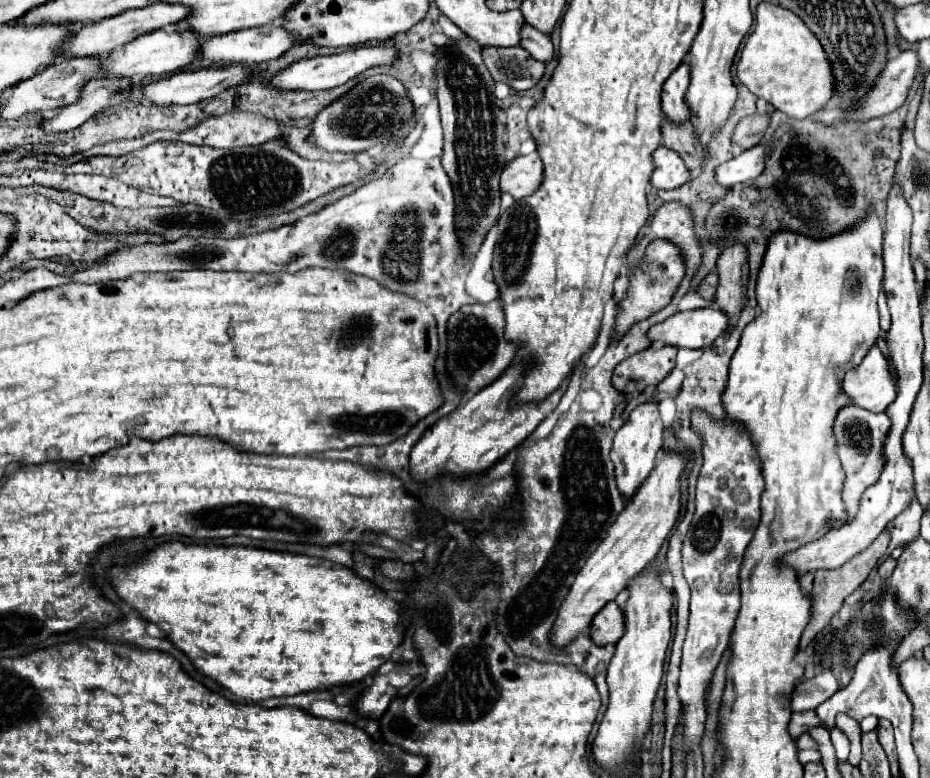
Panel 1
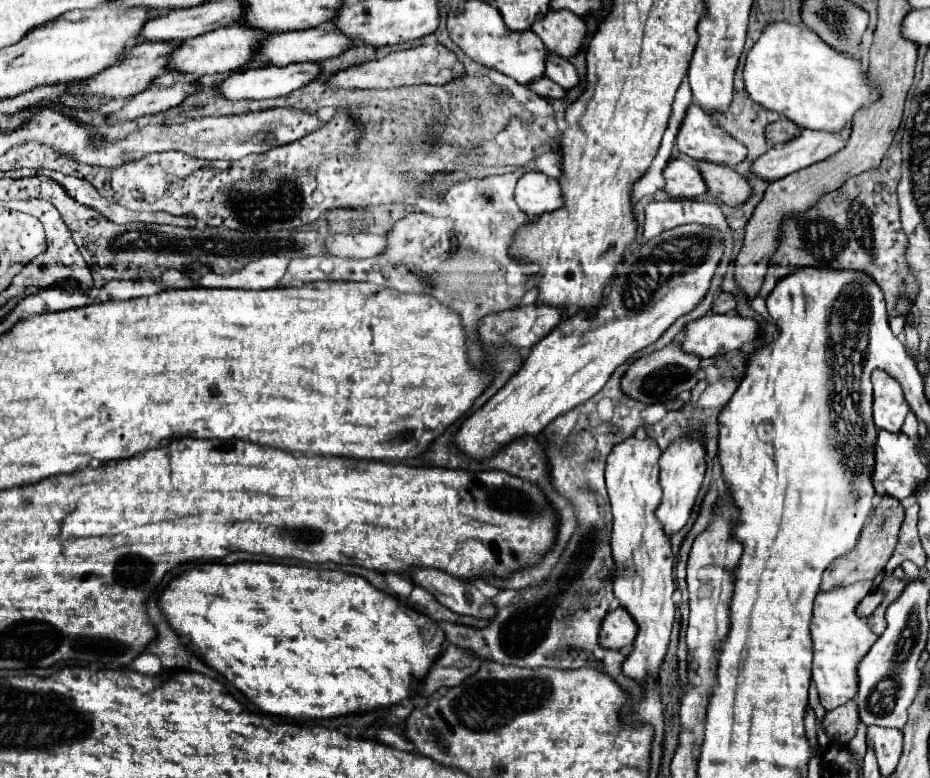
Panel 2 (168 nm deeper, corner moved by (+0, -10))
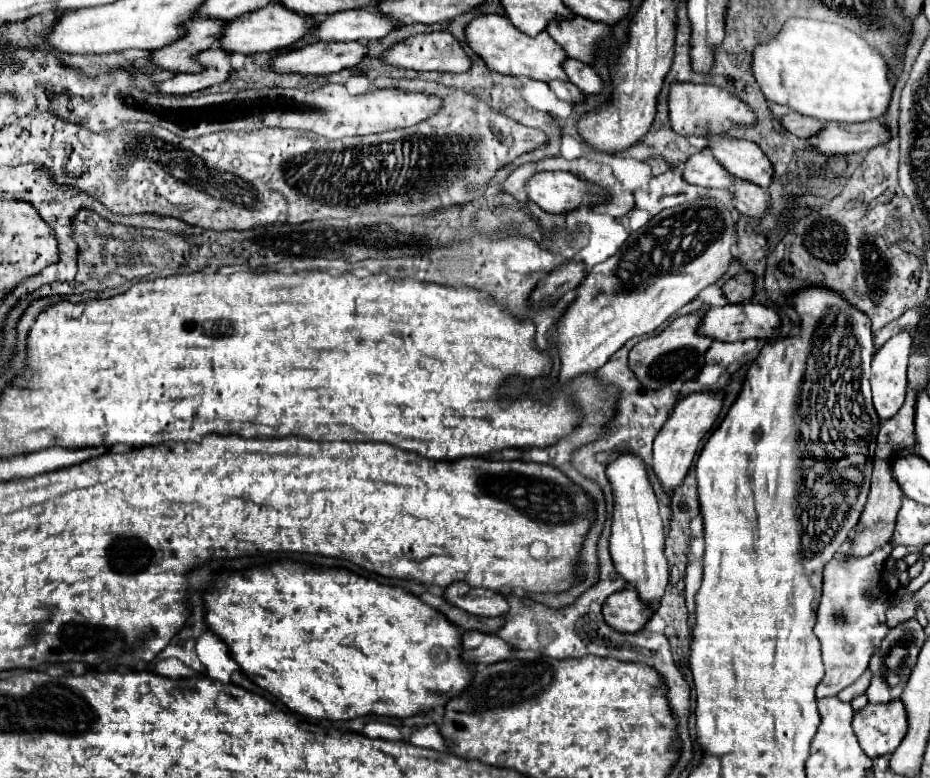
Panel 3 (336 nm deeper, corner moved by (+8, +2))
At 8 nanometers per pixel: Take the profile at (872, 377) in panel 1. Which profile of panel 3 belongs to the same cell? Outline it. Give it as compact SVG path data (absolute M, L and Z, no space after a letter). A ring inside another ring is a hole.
M910 333L894 335L872 359L872 397L880 419L890 419L906 399L908 357L912 349Z

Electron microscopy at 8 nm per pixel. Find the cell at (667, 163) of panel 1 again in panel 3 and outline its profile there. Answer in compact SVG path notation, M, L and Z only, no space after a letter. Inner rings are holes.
M702 151L692 155L684 165L684 179L688 183L700 185L700 187L716 187L716 189L730 189L734 185L732 173L728 173L720 161L710 157L710 153Z

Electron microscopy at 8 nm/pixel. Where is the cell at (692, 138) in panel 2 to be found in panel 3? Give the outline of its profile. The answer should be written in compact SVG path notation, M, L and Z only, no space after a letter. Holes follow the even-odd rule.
M730 135L708 137L710 145L704 149L718 157L718 161L738 179L760 185L762 189L770 187L774 179L774 167L762 149L750 141L732 139Z

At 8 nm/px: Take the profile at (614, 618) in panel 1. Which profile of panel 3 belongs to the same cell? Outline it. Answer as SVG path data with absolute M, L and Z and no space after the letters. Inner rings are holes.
M622 589L606 599L602 613L612 629L636 633L652 619L654 609L638 597L638 591Z

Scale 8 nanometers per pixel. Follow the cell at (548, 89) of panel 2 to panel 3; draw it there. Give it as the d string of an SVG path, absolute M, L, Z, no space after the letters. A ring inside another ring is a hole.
M550 81L550 89L556 93L556 97L560 101L568 101L568 103L582 103L584 101L584 93L576 85L572 85L572 83Z

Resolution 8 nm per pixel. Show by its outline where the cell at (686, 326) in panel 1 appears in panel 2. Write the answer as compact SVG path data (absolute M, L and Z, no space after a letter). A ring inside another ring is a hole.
M736 313L704 315L690 321L682 329L682 349L698 357L720 357L740 349L746 341L754 341L758 325L754 319L742 319Z

